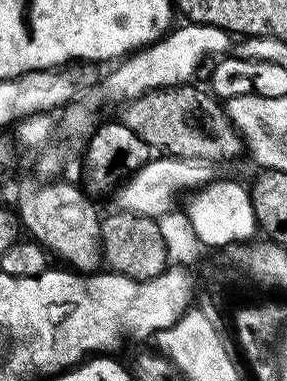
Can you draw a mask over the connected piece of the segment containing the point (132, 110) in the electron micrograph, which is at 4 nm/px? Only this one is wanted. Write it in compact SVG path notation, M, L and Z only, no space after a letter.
M193 83L152 89L120 111L121 124L131 127L161 155L187 159L207 159L214 163L229 161L243 153L243 140L229 119L226 106L212 92L204 93Z

